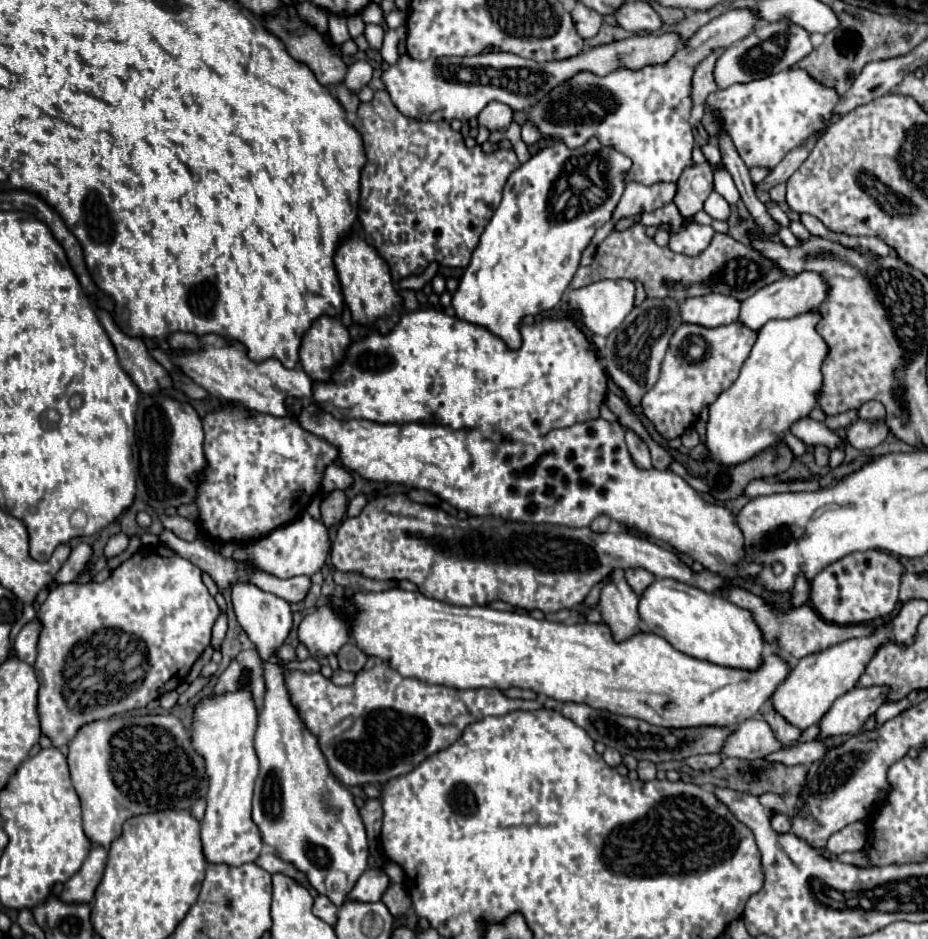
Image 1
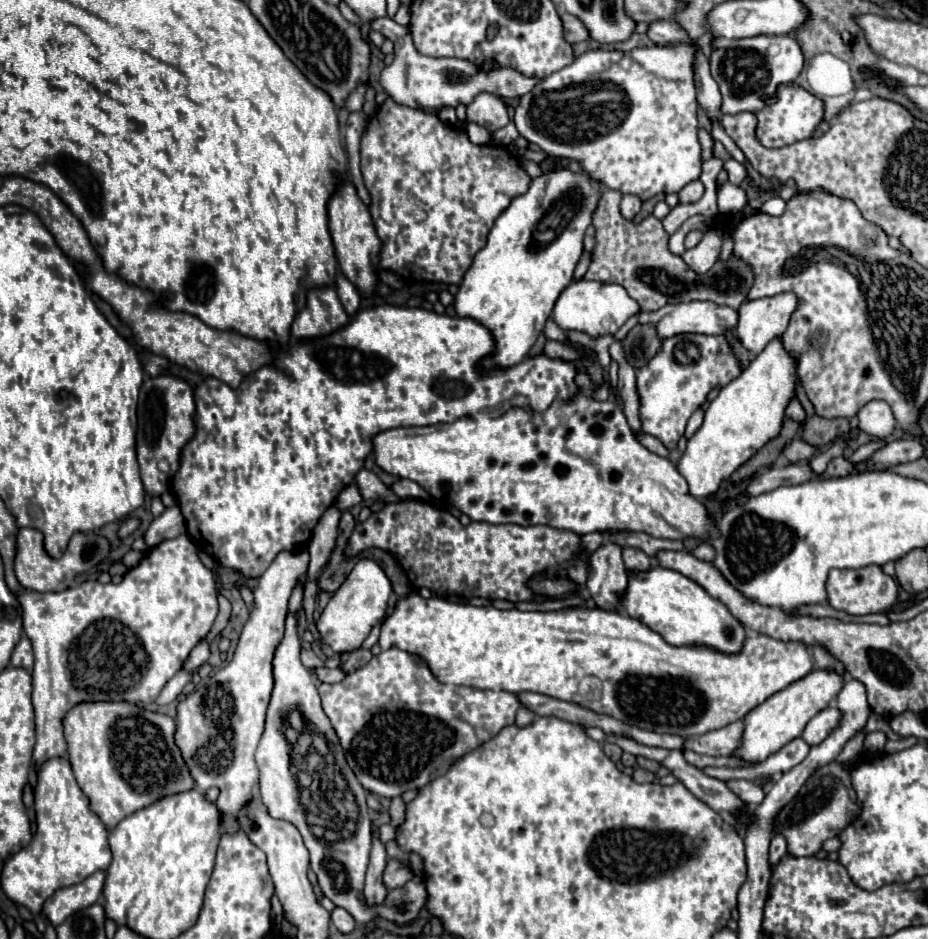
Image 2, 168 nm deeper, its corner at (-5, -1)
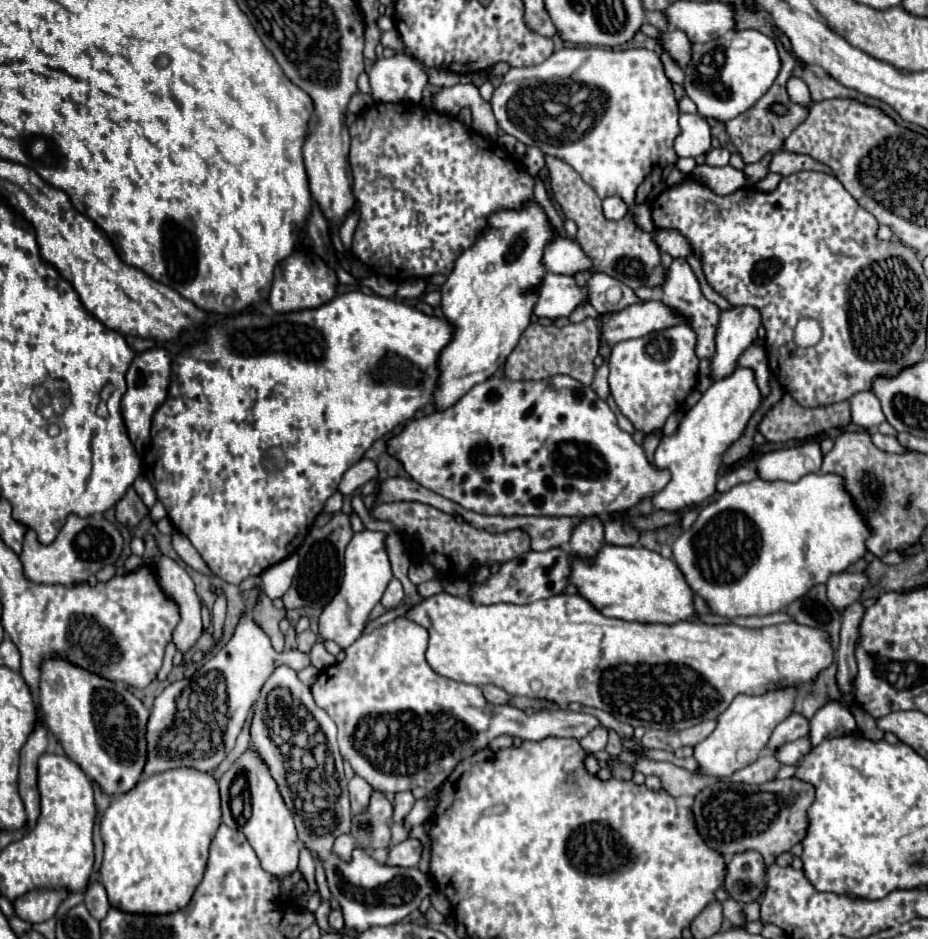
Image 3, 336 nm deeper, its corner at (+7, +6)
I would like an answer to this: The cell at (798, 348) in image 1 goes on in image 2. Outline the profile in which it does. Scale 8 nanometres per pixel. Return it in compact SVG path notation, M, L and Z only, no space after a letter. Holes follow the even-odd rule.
M776 336L738 378L718 392L706 408L702 428L688 440L686 452L678 462L678 470L686 478L692 496L706 498L714 494L722 480L730 478L734 470L780 434L786 408L796 400L796 384L800 382L796 368L798 356L792 356L784 348L782 336Z

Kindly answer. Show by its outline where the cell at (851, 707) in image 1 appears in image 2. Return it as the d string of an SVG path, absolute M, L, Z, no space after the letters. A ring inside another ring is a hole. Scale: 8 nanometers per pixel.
M828 706L808 722L806 730L802 732L802 738L806 740L806 744L816 746L816 744L824 742L832 734L832 730L836 730L840 726L840 722L842 722L842 712L836 706L832 706L832 708Z

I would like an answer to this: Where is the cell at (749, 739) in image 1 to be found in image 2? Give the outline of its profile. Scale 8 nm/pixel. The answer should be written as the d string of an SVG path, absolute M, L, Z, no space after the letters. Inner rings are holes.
M738 720L736 724L728 724L728 728L688 738L688 744L684 748L708 756L730 756L740 748L742 734L744 734L744 720Z

